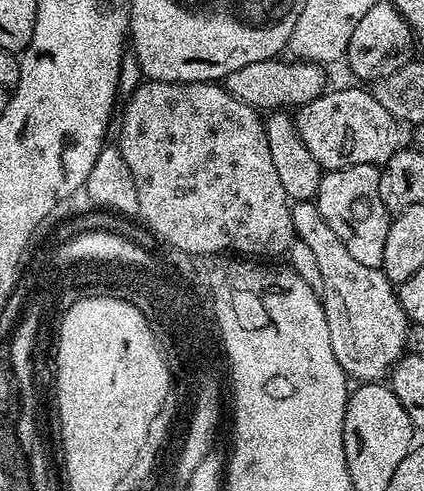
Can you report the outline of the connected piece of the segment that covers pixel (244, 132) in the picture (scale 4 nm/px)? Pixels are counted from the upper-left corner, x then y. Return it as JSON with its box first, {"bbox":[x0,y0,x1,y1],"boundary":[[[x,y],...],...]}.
{"bbox":[117,79,297,259],"boundary":[[[147,79],[135,88],[135,92],[130,94],[128,101],[131,102],[128,103],[127,110],[123,113],[123,122],[119,125],[119,138],[117,138],[117,144],[121,151],[121,155],[125,159],[125,163],[129,167],[129,171],[133,175],[133,183],[137,183],[137,203],[139,204],[138,216],[140,218],[143,217],[144,223],[147,224],[165,244],[171,245],[170,248],[172,250],[179,250],[181,252],[191,251],[194,255],[201,255],[201,253],[219,253],[215,255],[250,255],[255,259],[271,259],[267,257],[273,256],[274,253],[279,253],[279,255],[286,254],[287,248],[297,240],[295,228],[293,227],[293,221],[291,219],[292,202],[287,196],[285,187],[281,187],[281,178],[277,176],[277,170],[273,168],[273,159],[269,155],[269,139],[265,139],[265,131],[263,130],[264,122],[261,120],[257,110],[253,107],[249,107],[245,103],[241,103],[222,84],[209,81],[152,81]]]}

